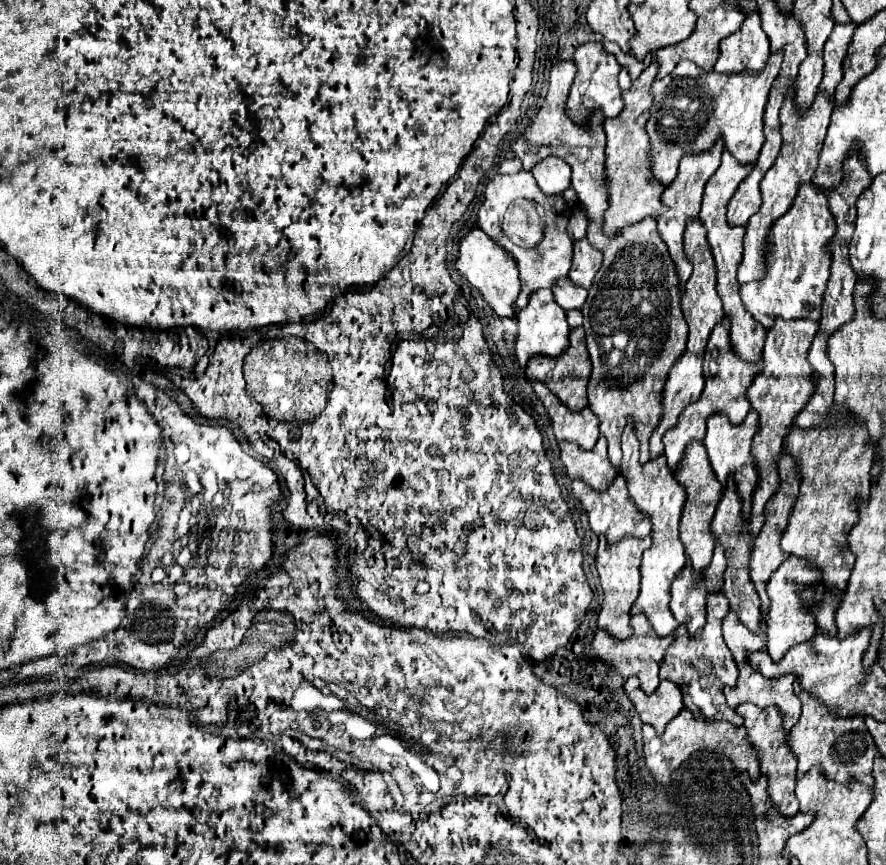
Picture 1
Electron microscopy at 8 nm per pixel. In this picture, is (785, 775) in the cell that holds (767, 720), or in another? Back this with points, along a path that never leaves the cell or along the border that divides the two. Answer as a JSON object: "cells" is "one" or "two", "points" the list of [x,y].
{"cells":"one","points":[[764,749]]}

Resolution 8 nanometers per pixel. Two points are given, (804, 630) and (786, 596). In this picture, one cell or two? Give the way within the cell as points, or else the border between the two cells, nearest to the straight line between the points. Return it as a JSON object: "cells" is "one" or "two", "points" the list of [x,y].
{"cells":"one","points":[[789,616]]}

